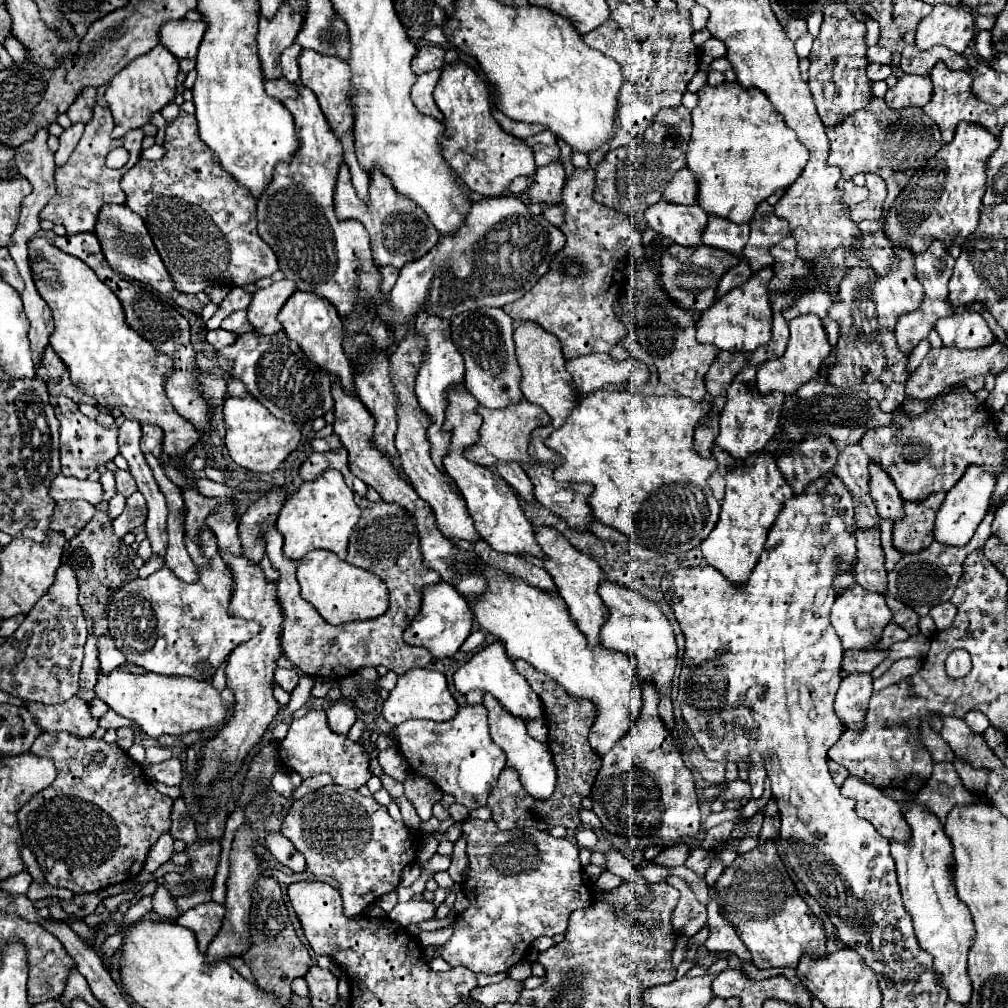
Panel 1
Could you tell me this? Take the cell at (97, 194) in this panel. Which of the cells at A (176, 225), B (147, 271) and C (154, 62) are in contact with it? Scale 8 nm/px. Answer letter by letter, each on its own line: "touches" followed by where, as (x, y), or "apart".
A: touches (121, 180)
B: touches (101, 208)
C: touches (114, 125)

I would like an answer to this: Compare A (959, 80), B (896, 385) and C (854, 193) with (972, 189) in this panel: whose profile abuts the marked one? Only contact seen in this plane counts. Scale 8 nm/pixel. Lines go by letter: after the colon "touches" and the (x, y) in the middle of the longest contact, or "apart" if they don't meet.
A: touches (957, 126)
B: touches (904, 244)
C: apart

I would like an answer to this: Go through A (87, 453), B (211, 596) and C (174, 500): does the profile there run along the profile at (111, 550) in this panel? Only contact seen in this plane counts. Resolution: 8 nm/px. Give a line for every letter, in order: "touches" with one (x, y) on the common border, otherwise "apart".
A: apart
B: touches (108, 604)
C: apart

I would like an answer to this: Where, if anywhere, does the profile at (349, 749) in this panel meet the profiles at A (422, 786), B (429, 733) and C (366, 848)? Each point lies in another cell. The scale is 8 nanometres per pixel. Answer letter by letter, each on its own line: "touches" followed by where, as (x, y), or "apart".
A: apart
B: apart
C: touches (345, 787)

